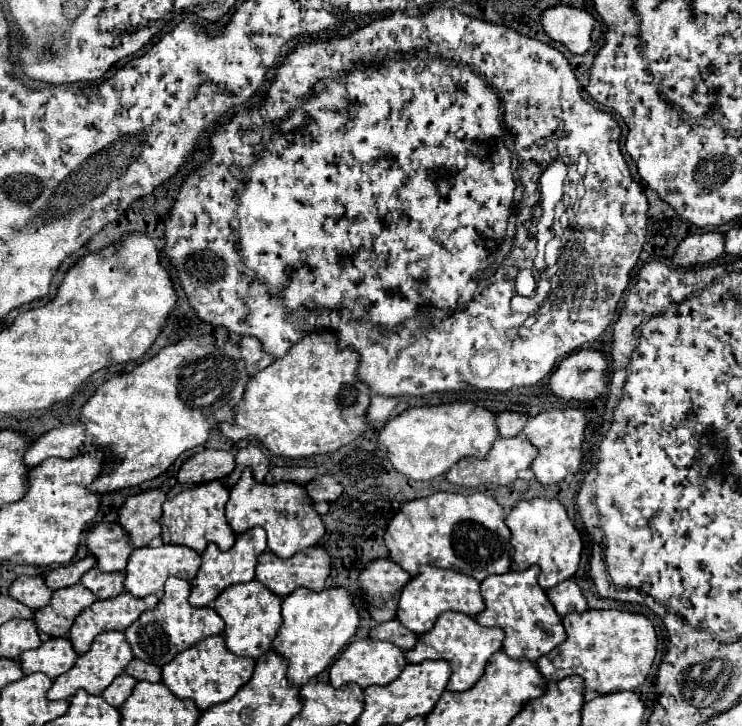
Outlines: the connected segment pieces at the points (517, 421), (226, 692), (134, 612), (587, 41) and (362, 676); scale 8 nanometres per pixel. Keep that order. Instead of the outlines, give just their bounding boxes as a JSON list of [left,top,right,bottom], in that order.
[[497,412,529,438],[161,636,255,710],[69,592,157,654],[541,4,603,54],[329,638,407,690]]

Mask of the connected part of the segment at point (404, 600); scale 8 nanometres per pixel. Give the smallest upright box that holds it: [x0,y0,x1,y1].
[397,566,485,634]

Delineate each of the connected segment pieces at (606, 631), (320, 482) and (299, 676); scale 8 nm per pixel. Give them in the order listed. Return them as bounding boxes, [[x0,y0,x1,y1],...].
[[537,610,657,700],[305,474,343,502],[273,588,359,686]]

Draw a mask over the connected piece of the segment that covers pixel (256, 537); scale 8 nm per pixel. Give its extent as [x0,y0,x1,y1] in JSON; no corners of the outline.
[189,528,267,608]

